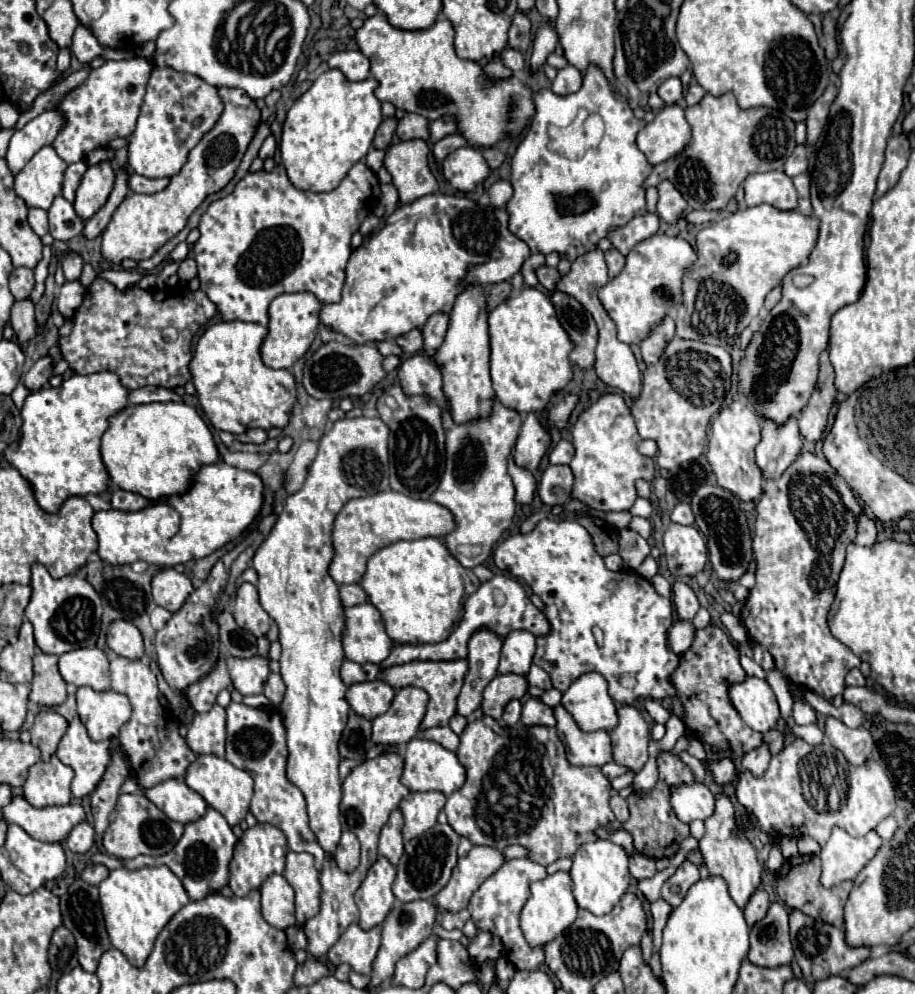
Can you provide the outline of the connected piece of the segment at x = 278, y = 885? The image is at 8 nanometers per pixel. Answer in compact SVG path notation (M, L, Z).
M272 874L260 886L262 892L262 916L276 928L290 928L296 924L294 918L294 888L282 874Z

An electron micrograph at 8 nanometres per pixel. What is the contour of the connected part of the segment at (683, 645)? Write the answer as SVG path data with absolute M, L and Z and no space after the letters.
M676 622L670 632L668 632L668 644L670 644L670 650L678 656L682 656L690 644L694 640L694 626L690 622Z

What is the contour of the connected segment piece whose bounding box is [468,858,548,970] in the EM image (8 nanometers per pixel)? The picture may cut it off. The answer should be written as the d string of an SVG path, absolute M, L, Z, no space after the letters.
M518 858L518 860L506 860L498 872L494 872L470 898L468 910L472 914L474 924L478 930L490 932L494 936L500 936L504 944L504 956L518 968L518 970L536 970L544 962L544 948L542 946L530 946L526 944L526 938L522 936L520 928L520 912L530 896L530 884L536 880L546 878L546 868L530 858Z

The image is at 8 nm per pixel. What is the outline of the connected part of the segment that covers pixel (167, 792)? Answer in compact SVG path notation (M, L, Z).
M178 778L164 780L164 782L144 790L144 794L162 812L166 812L166 816L170 816L170 820L176 820L182 824L198 820L200 816L204 816L204 812L208 808L206 800L198 792L194 792L184 780L178 780Z

